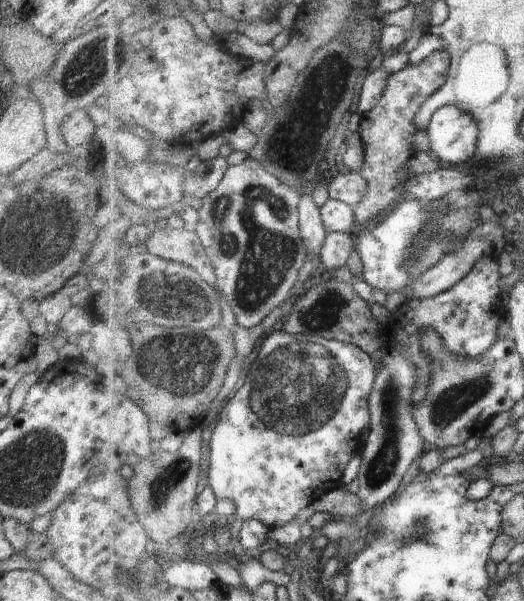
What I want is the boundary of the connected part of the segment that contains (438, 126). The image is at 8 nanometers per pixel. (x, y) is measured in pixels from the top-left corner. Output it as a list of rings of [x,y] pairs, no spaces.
[[[444,105],[426,128],[431,150],[442,164],[465,164],[476,157],[480,128],[472,114],[456,105]]]

